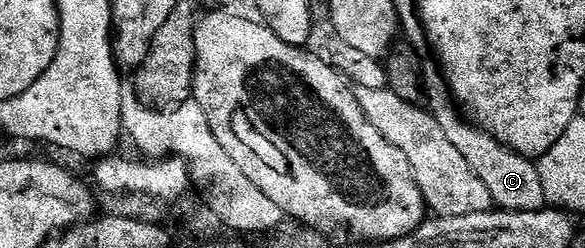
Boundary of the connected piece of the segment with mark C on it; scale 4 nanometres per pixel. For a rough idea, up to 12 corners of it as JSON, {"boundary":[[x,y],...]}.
{"boundary":[[433,60],[425,104],[499,210],[547,208],[531,158],[460,112]]}

